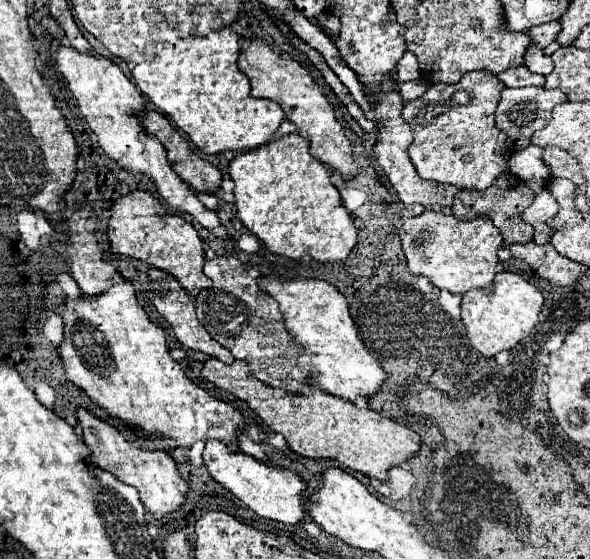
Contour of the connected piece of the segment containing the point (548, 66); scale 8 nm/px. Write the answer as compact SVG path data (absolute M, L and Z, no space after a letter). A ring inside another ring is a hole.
M530 47L524 55L526 59L526 67L532 71L532 73L540 73L540 75L548 75L552 71L552 59L544 55L542 49L536 49L536 47Z

